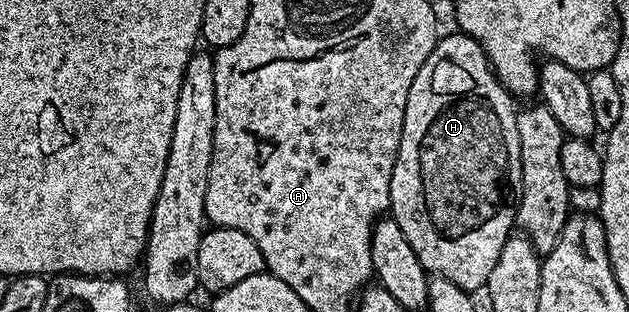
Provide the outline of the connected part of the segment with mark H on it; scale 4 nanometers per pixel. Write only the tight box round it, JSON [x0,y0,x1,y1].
[390,33,521,293]

